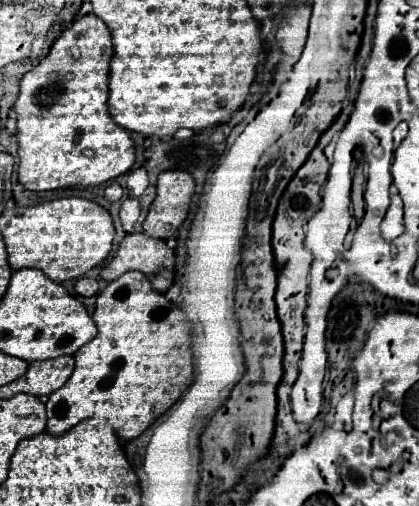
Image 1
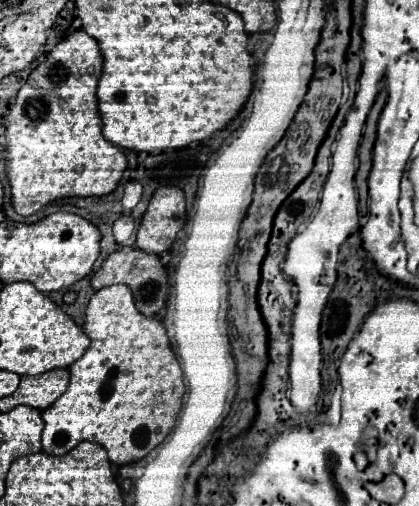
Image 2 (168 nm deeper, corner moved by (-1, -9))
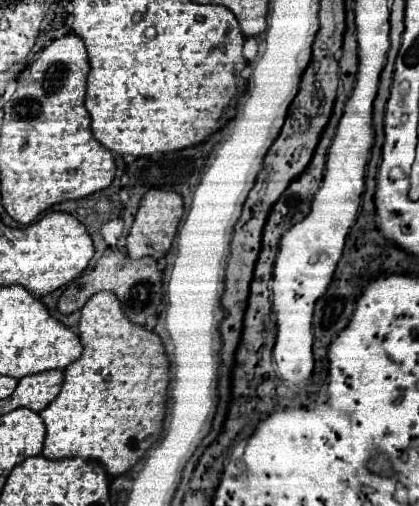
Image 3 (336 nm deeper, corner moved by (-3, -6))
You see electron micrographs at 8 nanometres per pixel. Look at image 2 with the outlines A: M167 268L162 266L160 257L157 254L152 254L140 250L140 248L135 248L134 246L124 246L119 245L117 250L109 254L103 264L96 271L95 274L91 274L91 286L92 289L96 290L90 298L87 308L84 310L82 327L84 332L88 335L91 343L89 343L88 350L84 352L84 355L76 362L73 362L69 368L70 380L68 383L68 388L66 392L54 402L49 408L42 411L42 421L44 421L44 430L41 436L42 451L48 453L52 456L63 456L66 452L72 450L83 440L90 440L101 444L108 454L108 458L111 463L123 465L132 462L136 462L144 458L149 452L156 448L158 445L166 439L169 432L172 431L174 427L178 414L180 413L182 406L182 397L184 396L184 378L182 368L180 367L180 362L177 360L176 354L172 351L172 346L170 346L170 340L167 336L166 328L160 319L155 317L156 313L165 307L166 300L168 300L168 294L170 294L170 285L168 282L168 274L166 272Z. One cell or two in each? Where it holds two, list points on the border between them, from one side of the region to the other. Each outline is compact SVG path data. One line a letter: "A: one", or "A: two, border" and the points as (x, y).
A: two, border (96, 291), (113, 283), (125, 283), (131, 290), (136, 307), (147, 316), (154, 317)

